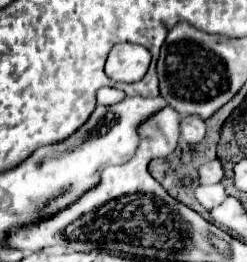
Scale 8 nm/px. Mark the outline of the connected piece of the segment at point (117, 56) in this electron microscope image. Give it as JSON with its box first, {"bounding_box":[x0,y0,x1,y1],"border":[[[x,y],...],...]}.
{"bounding_box":[106,43,150,81],"border":[[[120,43],[116,45],[106,61],[106,73],[110,79],[116,81],[138,81],[144,77],[150,65],[150,51],[132,45],[132,43]]]}

